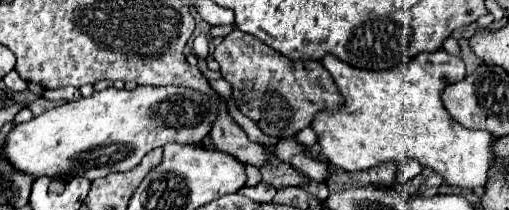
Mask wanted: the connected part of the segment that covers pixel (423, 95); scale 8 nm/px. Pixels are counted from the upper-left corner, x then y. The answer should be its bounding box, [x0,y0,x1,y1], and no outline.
[311,50,493,188]

